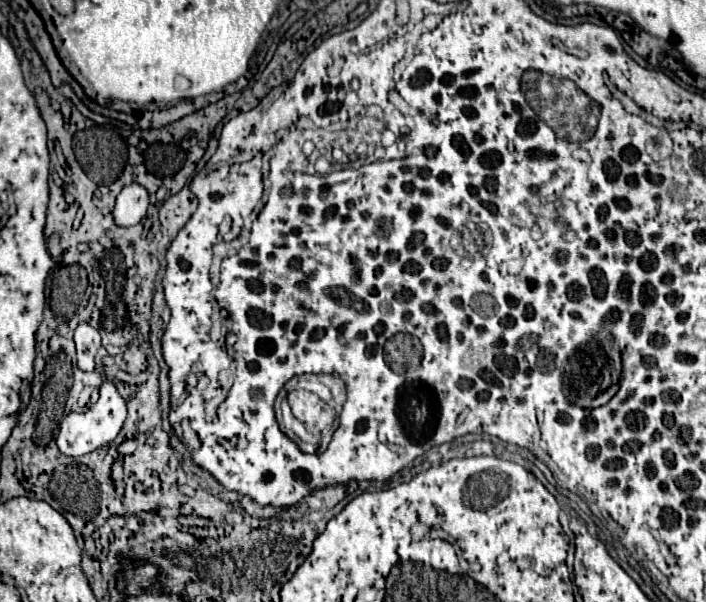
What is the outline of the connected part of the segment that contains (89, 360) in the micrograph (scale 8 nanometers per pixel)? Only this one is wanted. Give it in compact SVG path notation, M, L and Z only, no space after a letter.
M80 323L74 331L74 343L76 343L76 353L78 353L78 367L82 371L92 371L96 365L94 363L96 351L100 349L98 330L87 323Z

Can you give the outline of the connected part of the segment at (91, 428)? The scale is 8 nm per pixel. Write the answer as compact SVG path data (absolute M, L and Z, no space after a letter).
M102 383L100 387L100 399L94 407L90 407L83 413L71 412L62 419L58 433L56 433L56 445L62 455L66 457L80 457L86 453L92 453L110 442L120 433L122 423L126 419L126 403L118 395L116 387L112 383Z

